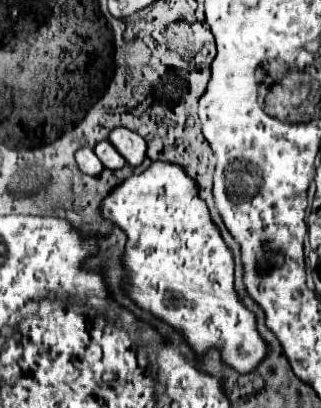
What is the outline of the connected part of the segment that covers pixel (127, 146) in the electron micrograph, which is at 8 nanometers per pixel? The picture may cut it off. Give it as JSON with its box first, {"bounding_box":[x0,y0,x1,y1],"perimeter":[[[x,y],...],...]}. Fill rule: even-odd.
{"bounding_box":[108,127,146,167],"perimeter":[[[116,127],[116,129],[110,131],[108,141],[124,155],[124,159],[132,167],[136,167],[136,165],[140,165],[144,161],[146,141],[138,133],[134,133],[134,131],[126,129],[126,127]]]}

